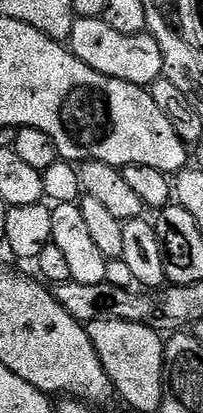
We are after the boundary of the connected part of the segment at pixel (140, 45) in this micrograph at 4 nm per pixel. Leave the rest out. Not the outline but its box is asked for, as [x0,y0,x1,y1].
[68,17,163,87]

